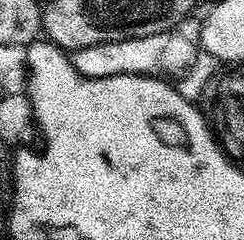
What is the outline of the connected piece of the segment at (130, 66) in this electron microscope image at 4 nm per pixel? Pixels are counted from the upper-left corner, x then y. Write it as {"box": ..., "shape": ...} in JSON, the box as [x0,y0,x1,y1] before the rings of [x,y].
{"box":[72,28,216,100],"shape":[[[175,28],[156,32],[152,36],[125,38],[119,42],[92,44],[88,48],[73,51],[72,61],[76,72],[85,78],[107,78],[121,74],[144,74],[147,78],[160,78],[170,83],[180,96],[191,100],[201,99],[202,90],[215,77],[216,59],[202,46],[197,37],[189,38]]]}

